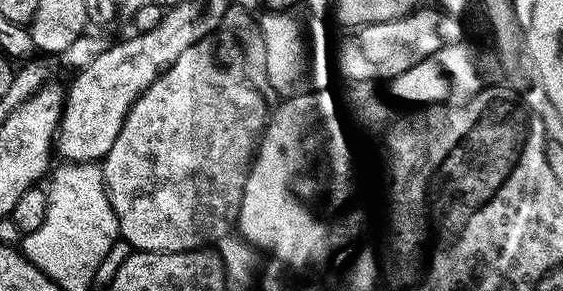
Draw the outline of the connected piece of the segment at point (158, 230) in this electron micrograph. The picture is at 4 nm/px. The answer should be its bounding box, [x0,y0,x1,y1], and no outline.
[103,39,270,252]

